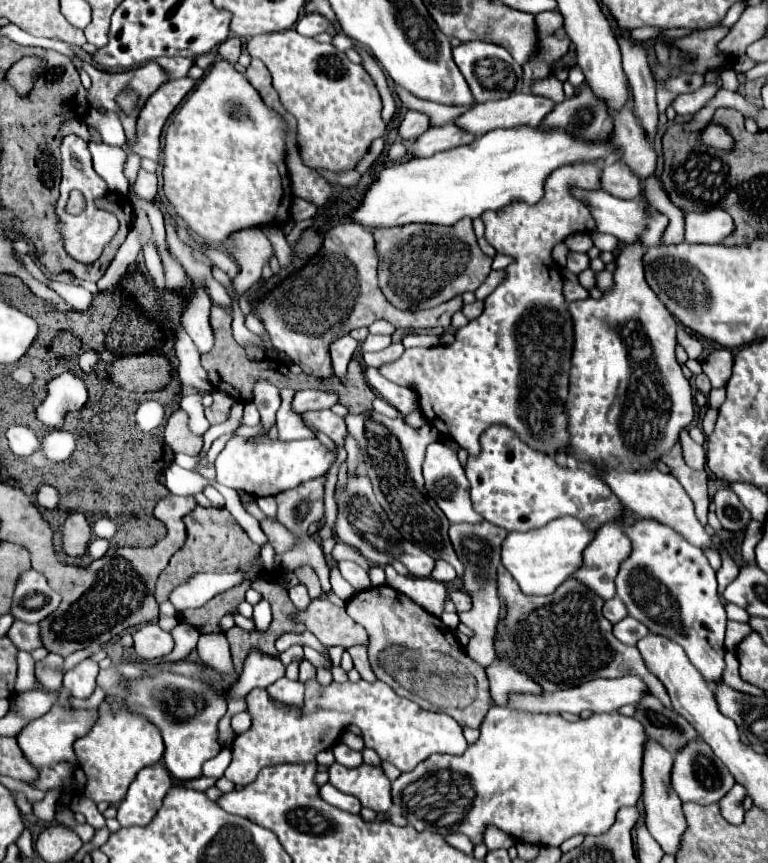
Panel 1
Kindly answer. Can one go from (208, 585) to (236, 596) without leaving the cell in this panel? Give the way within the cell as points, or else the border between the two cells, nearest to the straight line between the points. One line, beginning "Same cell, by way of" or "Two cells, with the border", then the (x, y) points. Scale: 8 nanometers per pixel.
Two cells, with the border (179, 615), (187, 613), (190, 609), (202, 608), (219, 594), (232, 590), (235, 586), (242, 585)

